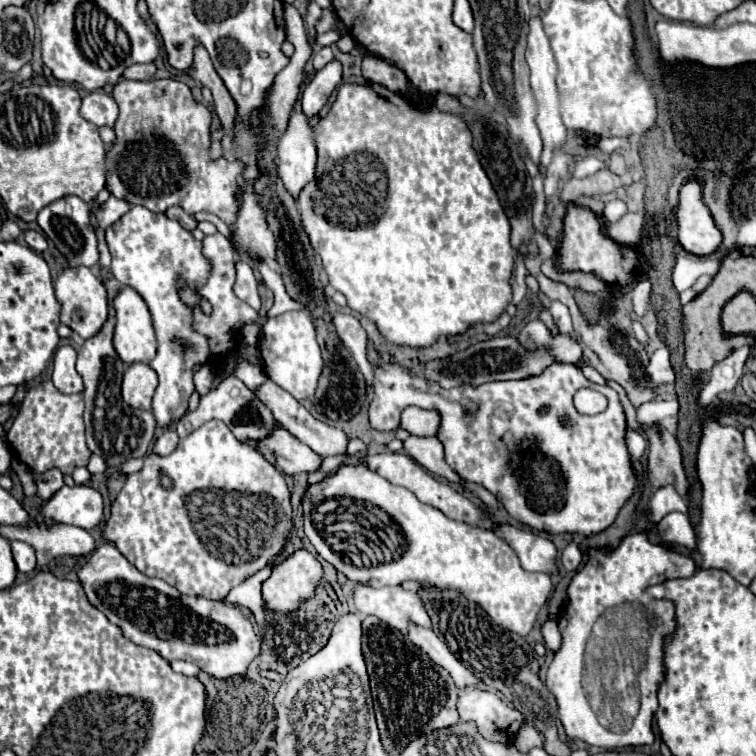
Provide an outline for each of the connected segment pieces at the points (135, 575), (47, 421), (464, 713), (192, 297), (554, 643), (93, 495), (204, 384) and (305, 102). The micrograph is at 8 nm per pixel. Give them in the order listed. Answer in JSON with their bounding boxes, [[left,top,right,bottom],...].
[[76,544,260,680],[6,380,92,474],[458,688,524,742],[178,232,258,370],[542,620,560,652],[40,486,104,530],[194,364,214,396],[302,60,342,118]]

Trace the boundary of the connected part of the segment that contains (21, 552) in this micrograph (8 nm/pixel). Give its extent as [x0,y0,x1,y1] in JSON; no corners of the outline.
[12,540,36,572]

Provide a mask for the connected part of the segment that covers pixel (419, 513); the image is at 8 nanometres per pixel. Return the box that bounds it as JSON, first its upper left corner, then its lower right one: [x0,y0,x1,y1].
[304,464,552,636]

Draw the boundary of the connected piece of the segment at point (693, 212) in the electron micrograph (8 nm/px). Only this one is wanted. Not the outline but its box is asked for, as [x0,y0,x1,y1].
[668,180,722,256]

